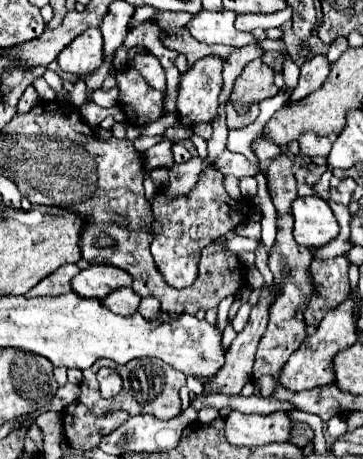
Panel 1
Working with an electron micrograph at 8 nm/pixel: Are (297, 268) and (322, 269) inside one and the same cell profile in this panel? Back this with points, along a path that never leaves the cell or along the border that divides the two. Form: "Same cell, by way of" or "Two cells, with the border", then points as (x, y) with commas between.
Two cells, with the border (306, 327), (303, 314), (307, 307), (309, 296), (313, 294), (313, 283), (310, 281), (308, 269), (310, 261), (313, 261), (314, 257)

